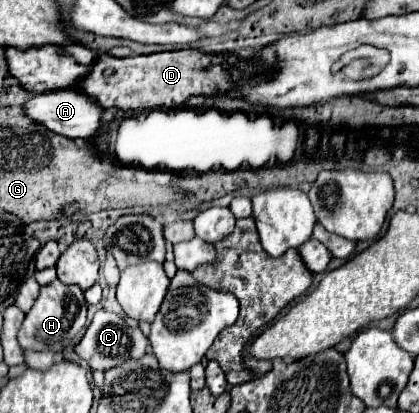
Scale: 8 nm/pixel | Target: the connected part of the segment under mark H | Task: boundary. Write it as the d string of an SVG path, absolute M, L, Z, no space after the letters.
M55 279L49 285L41 287L37 301L25 315L25 321L17 335L19 345L23 349L33 351L63 351L85 327L85 315L87 315L87 303L83 291L77 285L65 285L59 279Z

